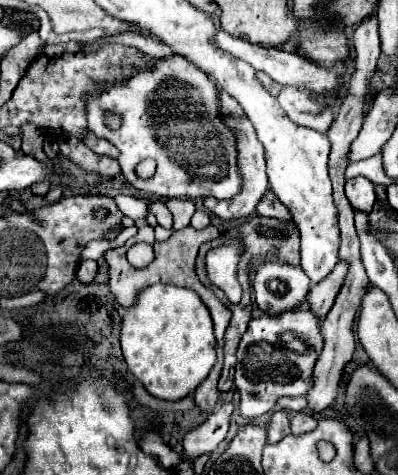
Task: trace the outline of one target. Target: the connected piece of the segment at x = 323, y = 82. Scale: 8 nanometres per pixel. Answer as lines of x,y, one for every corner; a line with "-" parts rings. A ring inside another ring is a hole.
218,31
218,35
216,35
216,45
218,45
220,49
228,51
230,55
234,55
234,57
238,57
238,59
250,63
256,71
268,73
268,75
270,75
274,81
278,81
280,85
294,85
294,87
300,87
300,85
302,85
302,87
306,87
306,89
310,89
310,91
314,91
314,93
328,93
330,89
334,89
334,87
338,85
338,81
340,81
340,75
342,75
342,79
344,79
344,87
348,89
350,77
352,77
352,71
354,71
352,59
348,61
348,65
340,65
340,63
338,63
338,65
332,67
332,69
322,69
320,65
316,65
316,63
312,63
312,61
306,61
306,59
298,57
296,53
280,51
280,49
276,49
276,47
266,47
266,45
252,45
250,41
232,37
232,35
224,33
224,31

